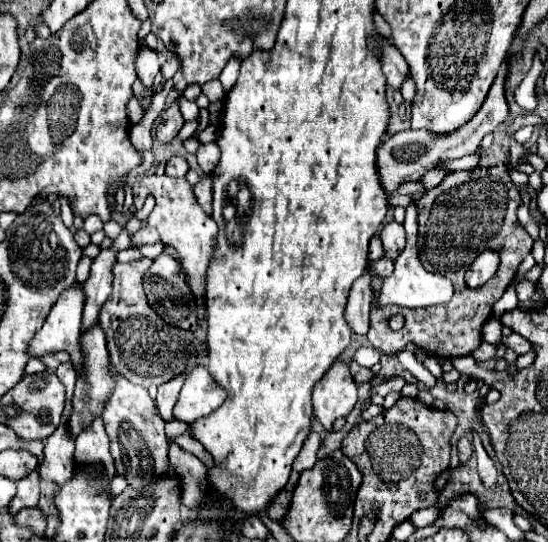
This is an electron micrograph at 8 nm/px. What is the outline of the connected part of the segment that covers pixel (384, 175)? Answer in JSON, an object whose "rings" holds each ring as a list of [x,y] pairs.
{"rings":[[[509,57],[503,61],[503,67],[499,69],[497,79],[493,81],[487,99],[483,101],[481,109],[469,119],[461,129],[455,129],[453,133],[443,133],[437,137],[437,133],[429,133],[427,129],[407,129],[401,131],[387,141],[377,151],[377,167],[379,167],[379,177],[381,185],[385,187],[387,193],[393,193],[399,189],[399,185],[407,181],[419,181],[427,171],[435,169],[441,161],[445,159],[459,159],[465,155],[473,155],[479,149],[479,143],[485,135],[493,133],[507,117],[509,117],[509,105],[505,99],[505,79],[507,79],[507,69],[509,69]]]}

